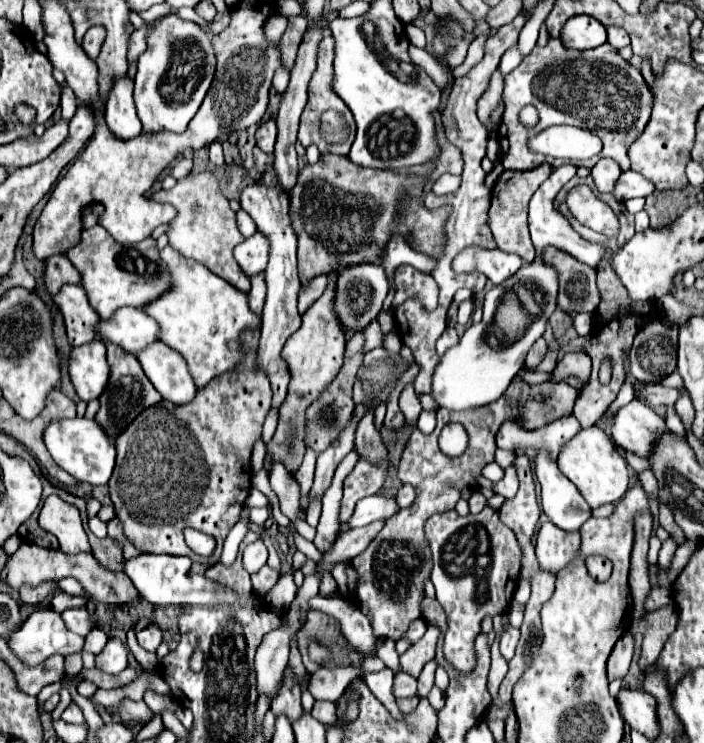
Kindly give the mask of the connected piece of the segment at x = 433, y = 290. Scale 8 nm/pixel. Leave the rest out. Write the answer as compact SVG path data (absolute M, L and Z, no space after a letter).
M400 265L394 273L396 281L396 295L394 295L394 305L404 303L406 299L418 299L428 311L436 309L438 305L438 285L434 279L410 265Z

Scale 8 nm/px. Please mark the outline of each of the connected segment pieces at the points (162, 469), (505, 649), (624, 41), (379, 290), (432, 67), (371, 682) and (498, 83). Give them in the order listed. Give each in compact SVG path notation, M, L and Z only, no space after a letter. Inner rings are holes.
M260 327L244 331L240 335L242 361L240 365L236 365L236 369L220 375L218 379L212 379L210 385L200 389L196 397L186 405L160 401L144 409L140 417L136 417L136 421L132 421L132 425L128 425L128 429L116 439L116 451L118 451L116 467L108 481L110 499L116 507L118 519L122 521L124 535L142 553L186 555L194 563L208 567L220 561L224 539L230 533L230 529L238 523L240 513L244 509L244 501L250 493L252 445L262 435L262 423L272 403L272 389L268 375L258 365L258 341L260 341ZM186 527L198 529L216 539L216 551L212 557L198 557L188 549L188 545L184 545Z
M508 625L502 639L500 639L500 653L506 661L510 661L514 657L514 649L518 645L518 639L520 639L520 629L514 629L512 625Z
M608 25L606 27L606 33L608 33L608 43L614 47L614 49L622 49L630 43L630 37L628 33L622 29L622 27L616 27L616 25Z
M362 263L352 269L346 269L346 273L340 275L338 281L338 295L336 295L336 309L340 313L340 321L344 321L344 329L348 331L348 339L354 335L352 329L364 329L382 309L382 303L388 295L388 279L380 265L376 263Z
M410 45L410 59L414 59L414 63L420 65L436 81L436 85L440 85L440 89L446 87L446 83L448 83L446 67L440 65L440 61L436 61L426 49L418 49L418 47Z
M382 669L382 671L368 671L362 675L362 679L366 681L366 685L372 689L372 693L384 703L384 707L396 717L400 719L402 717L402 711L398 709L396 705L396 699L392 695L392 679L394 679L394 673L390 669Z
M496 69L490 77L490 83L488 83L488 89L484 91L484 95L480 97L478 101L478 119L486 125L486 129L490 131L488 127L488 119L490 119L490 113L496 109L500 97L502 97L502 89L504 89L504 77L500 73L500 69Z

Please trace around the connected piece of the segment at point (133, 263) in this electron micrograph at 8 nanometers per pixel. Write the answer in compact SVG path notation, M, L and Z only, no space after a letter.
M96 225L92 229L82 231L80 243L74 245L66 253L66 257L80 271L80 285L84 287L88 301L96 309L100 319L112 317L112 313L124 305L142 307L152 301L152 297L164 293L164 289L168 289L170 285L168 271L164 269L164 263L158 257L156 241L152 237L136 245L122 245L116 243L106 229Z

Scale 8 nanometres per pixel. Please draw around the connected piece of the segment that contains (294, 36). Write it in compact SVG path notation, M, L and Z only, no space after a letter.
M298 15L298 17L288 17L288 27L282 35L282 63L292 69L294 65L294 59L296 59L296 51L298 51L298 43L302 41L302 35L306 31L306 17L304 15Z

